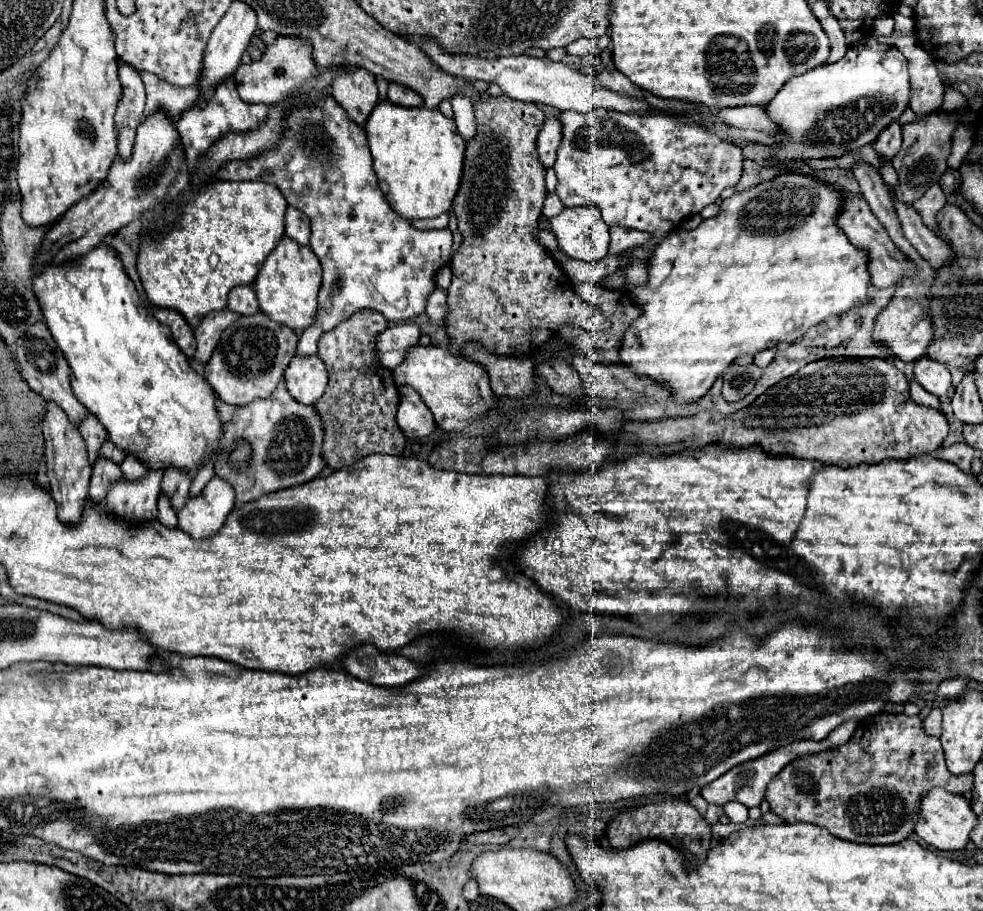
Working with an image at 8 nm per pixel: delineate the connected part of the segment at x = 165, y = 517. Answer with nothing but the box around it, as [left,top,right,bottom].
[159,499,177,527]

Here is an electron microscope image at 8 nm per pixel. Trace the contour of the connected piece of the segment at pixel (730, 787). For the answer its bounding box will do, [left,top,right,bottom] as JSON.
[701,719,857,807]

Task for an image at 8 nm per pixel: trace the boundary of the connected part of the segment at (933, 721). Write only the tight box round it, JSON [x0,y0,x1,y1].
[923,707,941,737]

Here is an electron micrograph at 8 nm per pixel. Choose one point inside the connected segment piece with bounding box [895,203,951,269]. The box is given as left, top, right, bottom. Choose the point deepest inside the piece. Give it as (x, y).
(919, 236)

